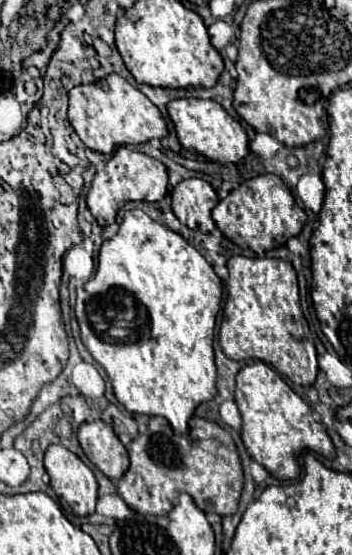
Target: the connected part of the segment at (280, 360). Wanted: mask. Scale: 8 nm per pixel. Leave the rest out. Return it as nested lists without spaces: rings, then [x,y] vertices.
[[[232,256],[228,260],[228,270],[228,298],[220,324],[220,346],[224,354],[238,362],[258,358],[274,366],[294,384],[314,384],[318,374],[316,348],[300,308],[298,280],[292,264],[280,258]]]

